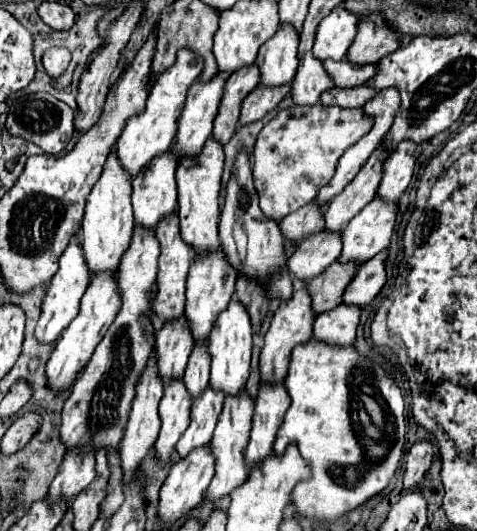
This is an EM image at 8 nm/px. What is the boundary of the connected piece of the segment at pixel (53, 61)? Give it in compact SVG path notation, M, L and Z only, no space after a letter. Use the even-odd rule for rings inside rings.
M59 47L49 49L43 55L43 67L51 77L59 77L69 67L69 61L71 61L71 53L67 49L59 49Z

